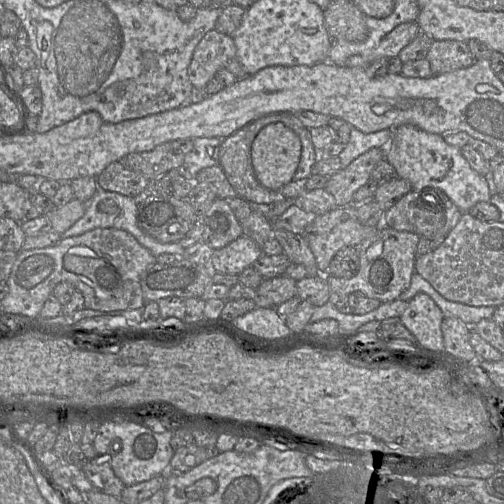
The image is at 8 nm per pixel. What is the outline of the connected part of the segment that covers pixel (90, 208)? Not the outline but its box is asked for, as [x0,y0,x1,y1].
[60,189,185,257]

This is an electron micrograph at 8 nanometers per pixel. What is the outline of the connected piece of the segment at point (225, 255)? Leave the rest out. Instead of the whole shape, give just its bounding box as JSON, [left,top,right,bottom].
[211,235,262,275]

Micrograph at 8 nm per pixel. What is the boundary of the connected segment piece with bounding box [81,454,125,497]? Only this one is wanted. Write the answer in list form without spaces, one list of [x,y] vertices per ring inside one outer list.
[[[97,455],[91,461],[84,462],[81,467],[94,489],[114,497],[121,497],[125,485],[115,475],[110,455]]]

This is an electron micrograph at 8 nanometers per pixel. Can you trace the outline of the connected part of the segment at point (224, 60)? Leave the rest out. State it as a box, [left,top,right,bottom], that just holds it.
[188,30,248,91]

